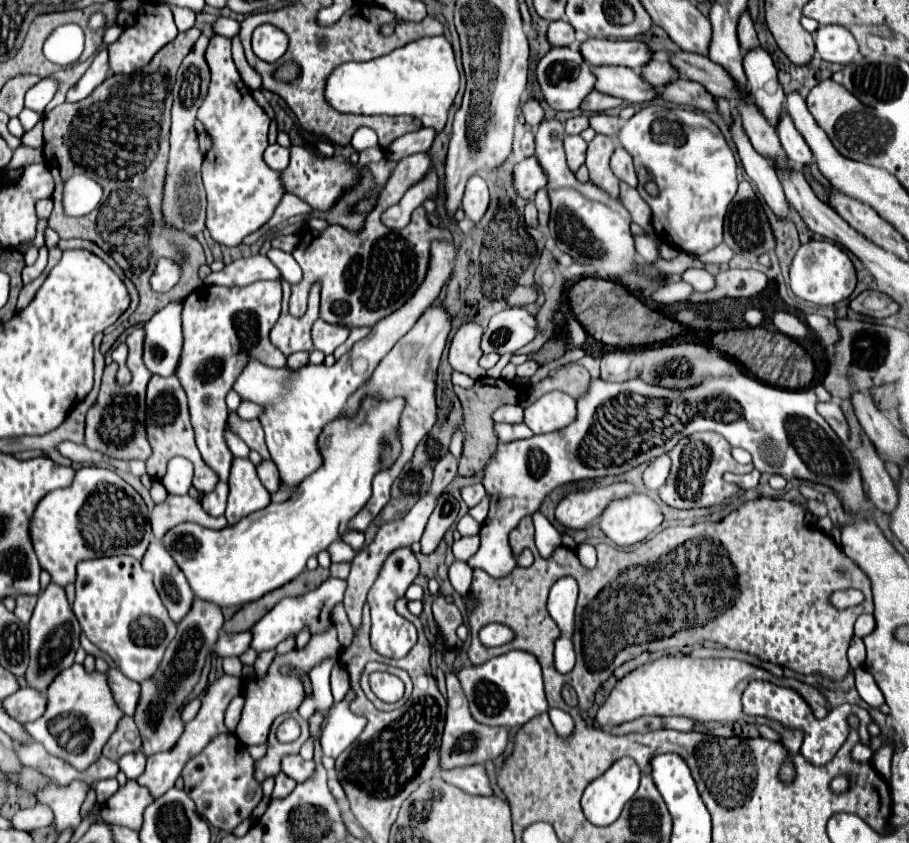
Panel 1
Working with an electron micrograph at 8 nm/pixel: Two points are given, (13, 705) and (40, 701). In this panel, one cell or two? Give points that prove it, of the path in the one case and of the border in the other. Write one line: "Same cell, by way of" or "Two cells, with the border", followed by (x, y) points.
Same cell, by way of (26, 699)

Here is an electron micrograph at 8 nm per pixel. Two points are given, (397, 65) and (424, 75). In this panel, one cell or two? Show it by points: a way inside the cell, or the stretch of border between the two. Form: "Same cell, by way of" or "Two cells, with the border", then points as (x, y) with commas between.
Same cell, by way of (409, 75)

